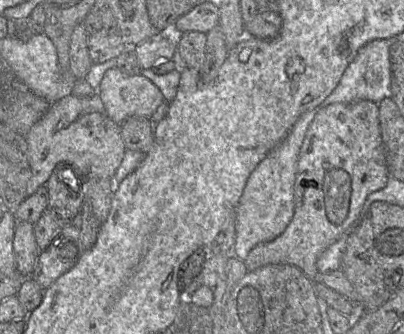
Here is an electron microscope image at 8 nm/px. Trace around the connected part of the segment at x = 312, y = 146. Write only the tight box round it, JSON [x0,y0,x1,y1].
[244,100,388,281]

